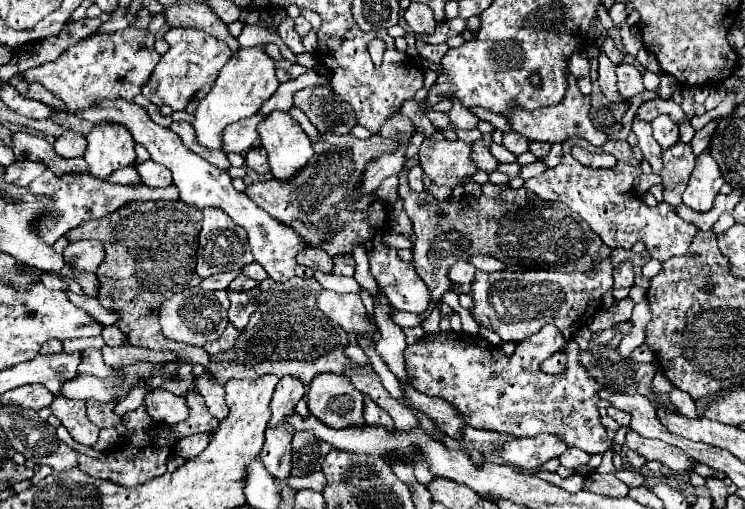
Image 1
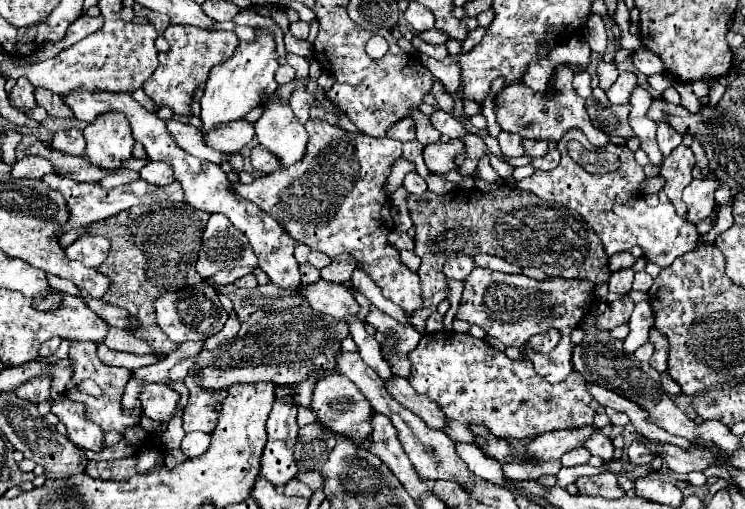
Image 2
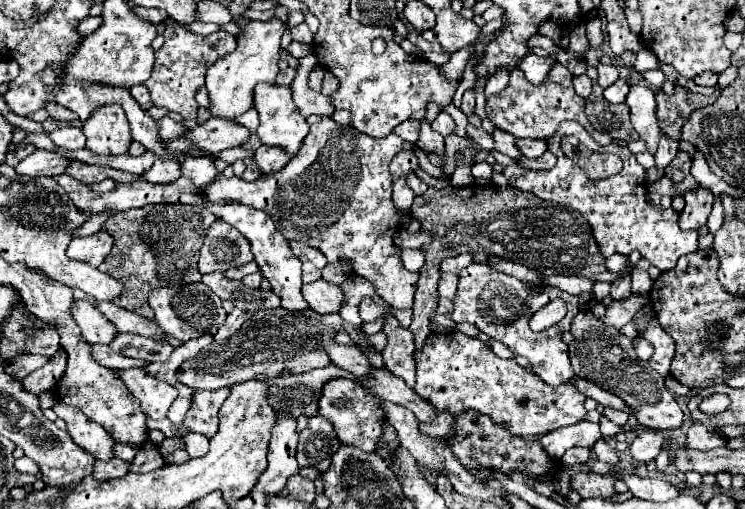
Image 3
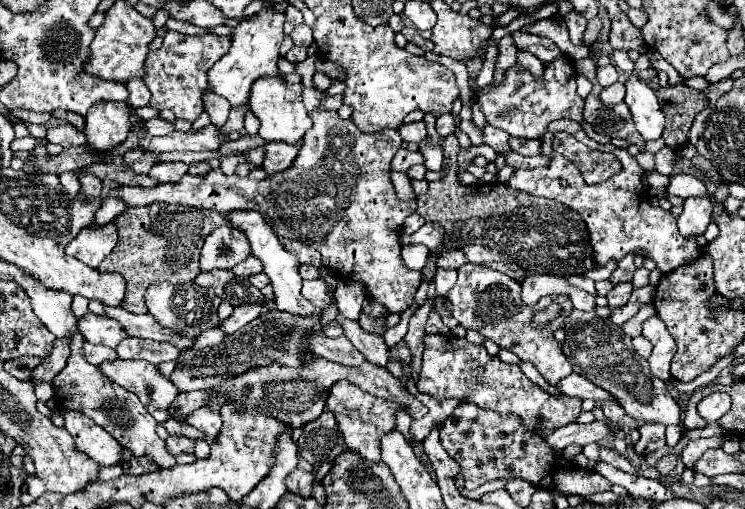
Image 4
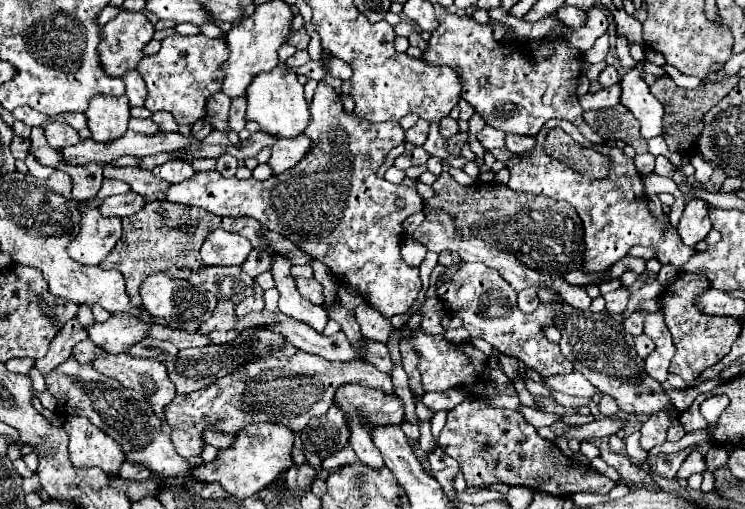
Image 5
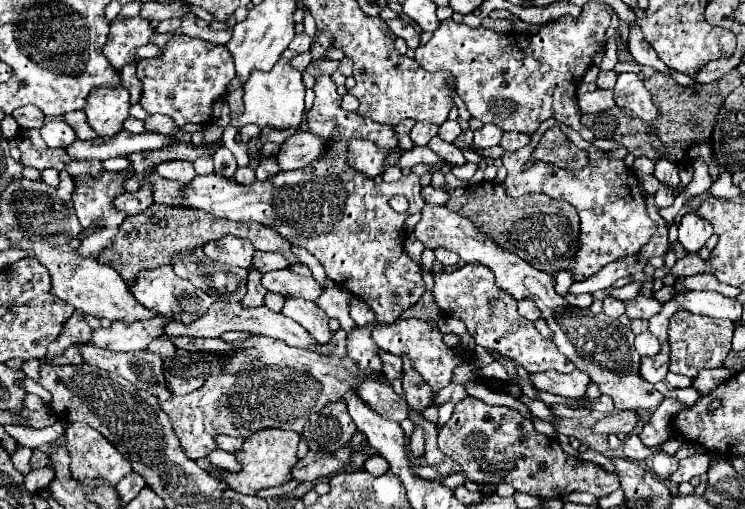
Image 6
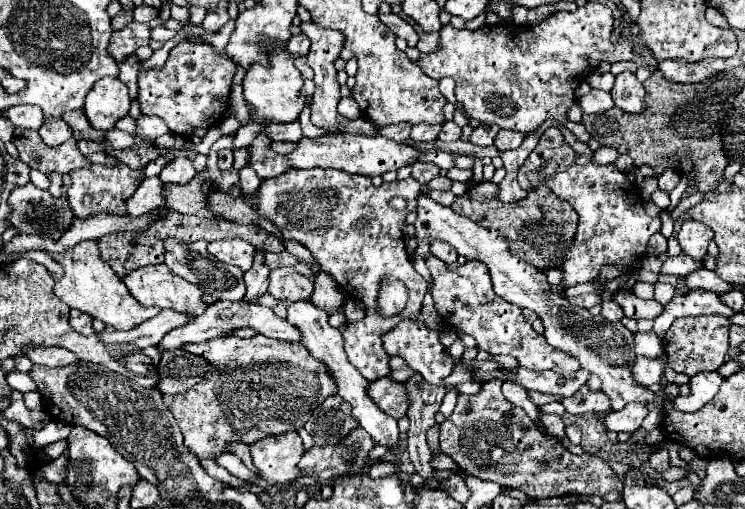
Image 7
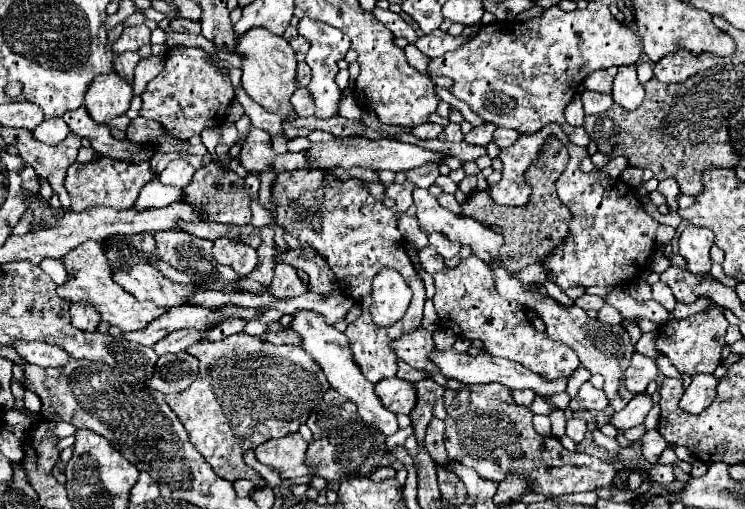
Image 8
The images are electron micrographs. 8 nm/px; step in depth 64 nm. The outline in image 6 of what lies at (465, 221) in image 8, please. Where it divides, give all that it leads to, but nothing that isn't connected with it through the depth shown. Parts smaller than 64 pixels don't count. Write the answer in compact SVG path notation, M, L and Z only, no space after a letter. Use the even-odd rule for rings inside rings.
M426 202L422 208L422 218L414 228L414 234L430 250L446 246L448 250L456 252L464 262L480 262L488 266L494 272L496 286L510 294L516 302L526 298L532 300L542 312L542 318L546 320L552 332L552 342L556 344L556 348L570 362L574 362L576 368L590 374L590 378L600 386L600 392L614 400L616 410L654 410L660 406L664 396L640 376L640 356L634 350L634 334L620 320L608 320L604 312L592 314L590 310L572 308L562 296L556 294L554 278L550 274L532 268L520 256L502 248L492 236L478 230L474 222L464 216L458 216L446 206Z

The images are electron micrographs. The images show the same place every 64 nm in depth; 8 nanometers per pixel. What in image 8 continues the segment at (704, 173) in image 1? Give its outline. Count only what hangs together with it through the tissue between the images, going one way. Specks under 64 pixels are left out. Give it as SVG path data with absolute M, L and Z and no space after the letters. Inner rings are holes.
M692 226L684 228L684 232L680 234L680 240L678 240L678 248L680 248L680 256L686 260L686 266L692 274L710 272L712 244L714 244L714 236L706 228L692 228Z

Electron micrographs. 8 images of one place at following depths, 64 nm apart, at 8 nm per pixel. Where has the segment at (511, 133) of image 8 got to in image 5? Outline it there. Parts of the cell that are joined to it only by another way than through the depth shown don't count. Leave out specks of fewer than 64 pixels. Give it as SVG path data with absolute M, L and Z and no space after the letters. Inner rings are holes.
M506 134L506 148L508 148L512 154L524 154L524 152L528 152L534 144L536 144L536 140L534 140L532 136Z

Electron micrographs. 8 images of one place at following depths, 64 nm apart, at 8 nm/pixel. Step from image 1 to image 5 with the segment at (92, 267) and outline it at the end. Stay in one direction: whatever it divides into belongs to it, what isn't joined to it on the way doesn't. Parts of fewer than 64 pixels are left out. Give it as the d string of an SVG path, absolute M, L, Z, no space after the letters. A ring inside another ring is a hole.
M94 198L78 202L78 210L82 214L80 220L80 234L70 242L68 254L80 264L100 264L106 254L116 246L122 234L122 218L118 216L102 216L100 202L96 204Z

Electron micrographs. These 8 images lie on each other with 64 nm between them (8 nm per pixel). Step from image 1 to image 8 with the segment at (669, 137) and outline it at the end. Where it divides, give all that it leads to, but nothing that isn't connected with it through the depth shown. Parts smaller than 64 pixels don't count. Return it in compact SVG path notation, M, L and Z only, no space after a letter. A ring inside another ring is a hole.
M668 178L668 180L662 180L660 182L660 186L658 186L658 192L666 198L666 206L672 210L672 212L676 212L678 210L678 198L680 198L680 188L678 188L678 184L672 180L672 178Z

